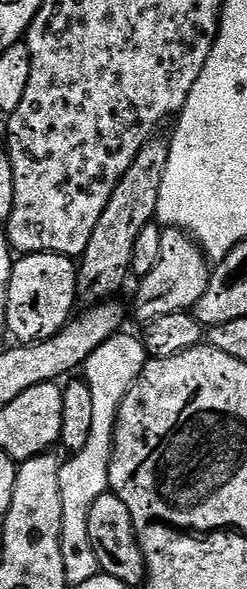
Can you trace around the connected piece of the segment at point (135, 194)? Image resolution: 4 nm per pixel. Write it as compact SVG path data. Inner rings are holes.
M151 138L140 154L136 154L124 178L120 178L116 190L112 190L112 198L108 198L108 206L104 206L104 214L100 214L100 222L96 222L96 230L92 230L92 239L77 265L78 300L84 302L83 305L100 304L117 297L126 275L131 275L130 263L136 238L140 238L140 230L157 217L160 182L164 182L164 166L168 166L169 139L158 139Z

